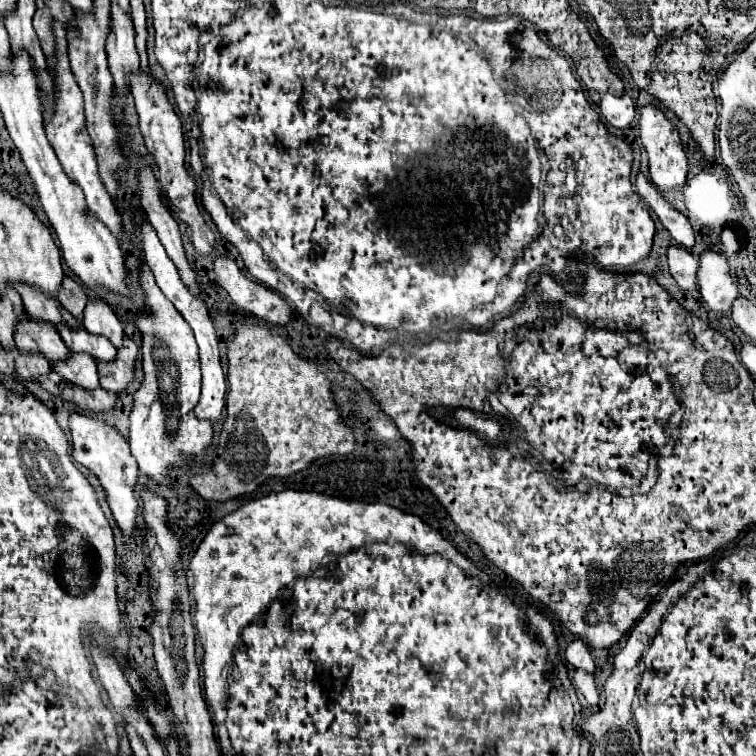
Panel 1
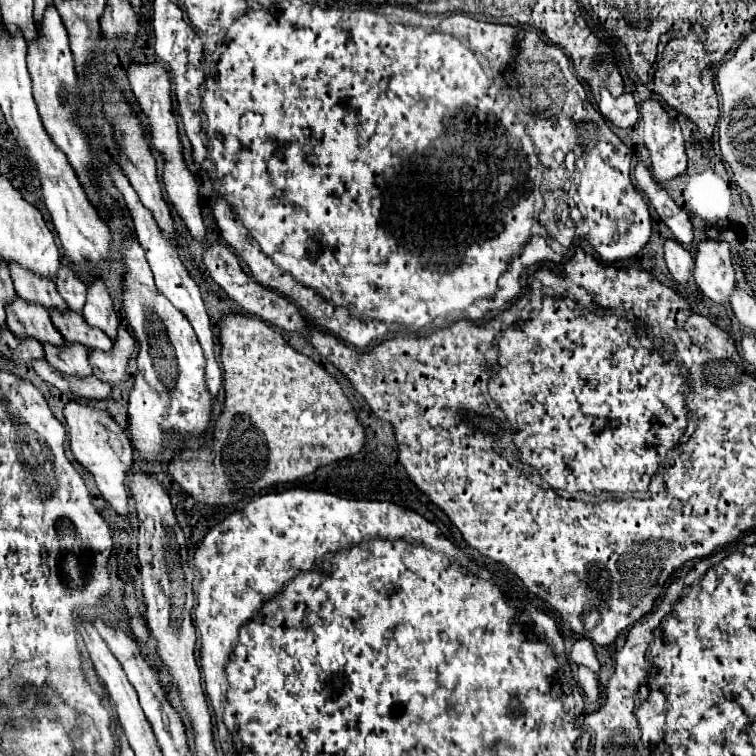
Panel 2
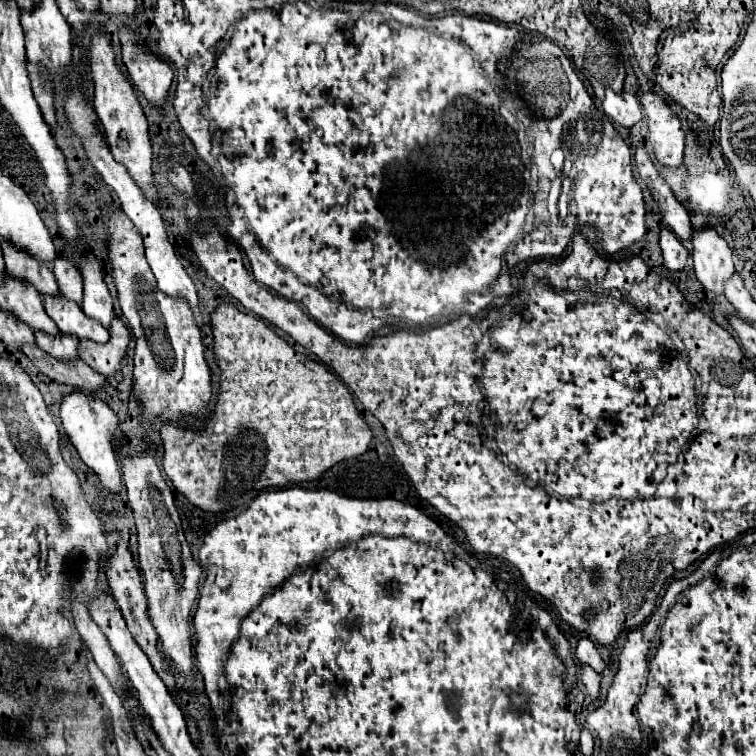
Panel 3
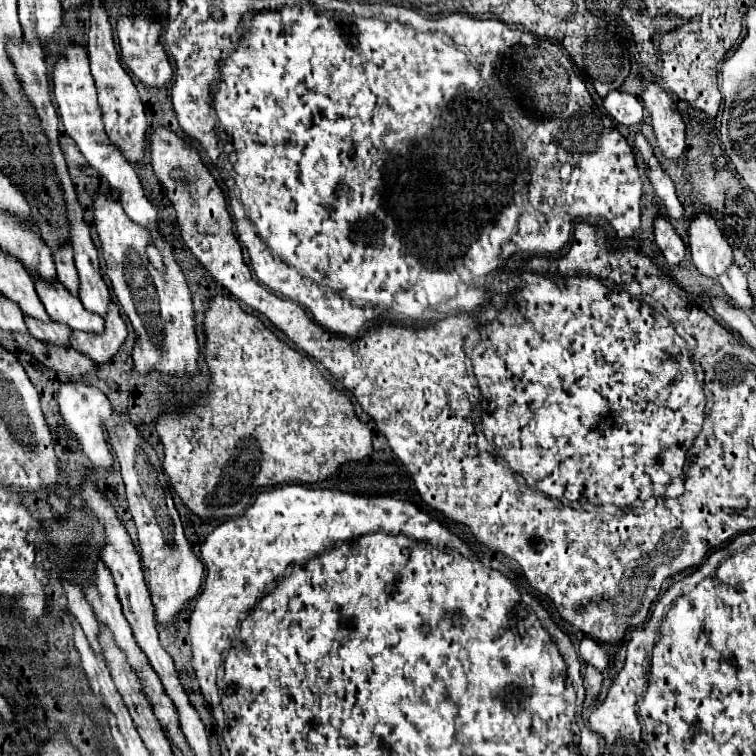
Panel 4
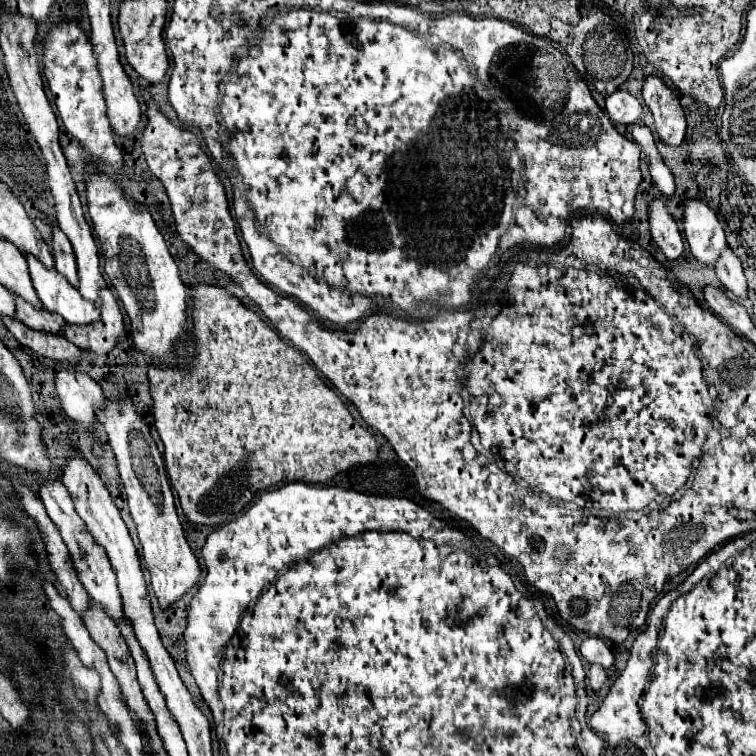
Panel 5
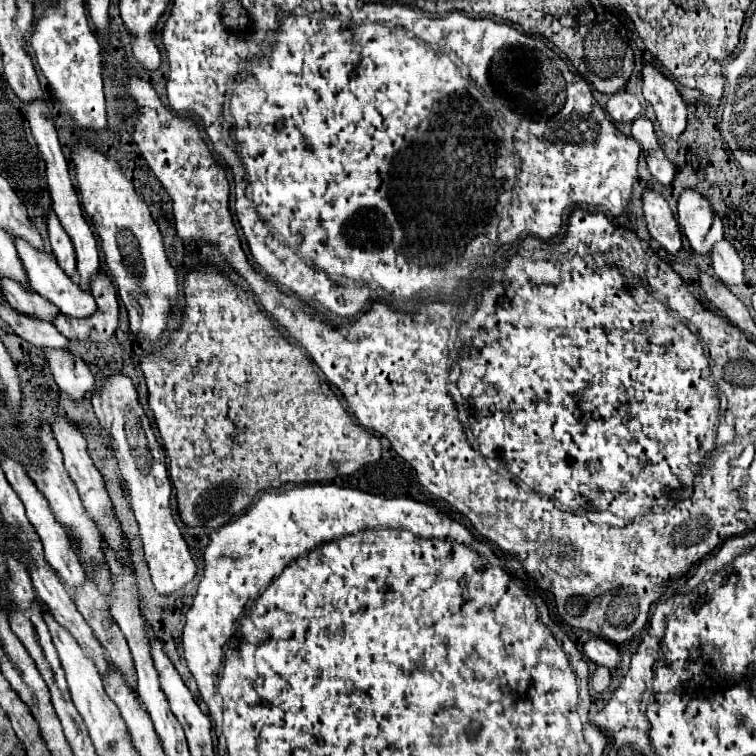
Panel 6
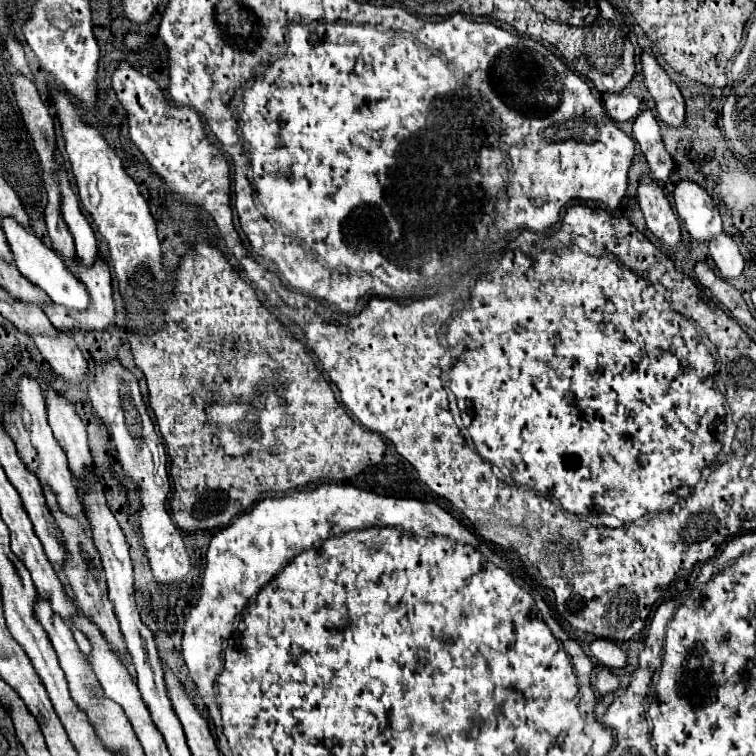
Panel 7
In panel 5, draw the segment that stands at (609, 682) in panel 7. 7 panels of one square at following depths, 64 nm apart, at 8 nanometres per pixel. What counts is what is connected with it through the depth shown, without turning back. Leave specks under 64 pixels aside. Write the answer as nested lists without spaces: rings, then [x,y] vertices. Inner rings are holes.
[[[592,666],[590,668],[590,688],[594,690],[594,692],[598,692],[602,686],[604,686],[604,682],[606,682],[606,670],[602,668],[602,666]]]

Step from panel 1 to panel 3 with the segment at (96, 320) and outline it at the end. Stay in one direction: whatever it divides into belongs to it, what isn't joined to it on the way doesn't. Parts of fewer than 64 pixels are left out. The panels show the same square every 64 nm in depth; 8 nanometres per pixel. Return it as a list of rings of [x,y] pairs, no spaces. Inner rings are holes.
[[[88,250],[84,252],[84,262],[80,262],[78,270],[82,272],[84,278],[84,300],[82,300],[82,310],[92,316],[94,320],[102,322],[104,328],[110,328],[112,322],[112,298],[104,282],[102,268],[96,260],[96,256]]]

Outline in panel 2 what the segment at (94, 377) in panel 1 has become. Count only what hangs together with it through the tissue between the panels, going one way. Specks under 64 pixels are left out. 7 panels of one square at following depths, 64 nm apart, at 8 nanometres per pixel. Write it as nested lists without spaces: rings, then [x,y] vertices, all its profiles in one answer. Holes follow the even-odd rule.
[[[42,344],[46,360],[52,364],[52,368],[72,374],[72,376],[90,376],[92,368],[88,364],[88,348],[82,344],[64,344],[62,348],[52,344]]]

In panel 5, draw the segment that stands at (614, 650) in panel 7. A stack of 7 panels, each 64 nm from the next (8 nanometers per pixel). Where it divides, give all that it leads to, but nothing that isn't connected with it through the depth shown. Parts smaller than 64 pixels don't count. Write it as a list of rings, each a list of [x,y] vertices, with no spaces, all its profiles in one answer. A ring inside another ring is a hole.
[[[588,636],[582,642],[580,654],[584,656],[586,662],[600,664],[602,668],[610,668],[614,664],[614,652],[612,652],[612,648],[602,638],[596,638],[596,636]]]

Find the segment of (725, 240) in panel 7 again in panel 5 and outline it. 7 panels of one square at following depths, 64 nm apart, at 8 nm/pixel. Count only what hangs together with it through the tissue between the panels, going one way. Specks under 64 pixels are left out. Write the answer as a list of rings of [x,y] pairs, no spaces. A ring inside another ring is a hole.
[[[724,248],[720,252],[720,260],[716,260],[716,276],[720,278],[720,282],[724,284],[724,288],[730,294],[734,294],[736,298],[742,298],[742,300],[748,298],[746,276],[744,276],[744,270],[742,270],[742,264],[730,248]]]

